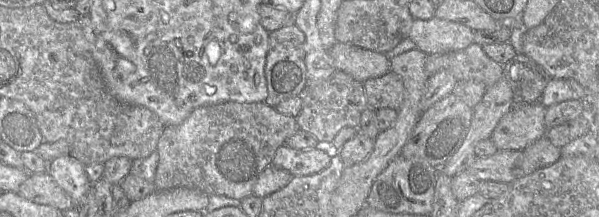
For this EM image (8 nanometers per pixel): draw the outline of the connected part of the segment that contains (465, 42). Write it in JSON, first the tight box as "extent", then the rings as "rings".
{"extent":[408,17,474,55],"rings":[[[437,17],[429,20],[414,19],[408,38],[415,43],[416,48],[427,55],[444,54],[463,50],[474,43],[474,31],[465,25]]]}

